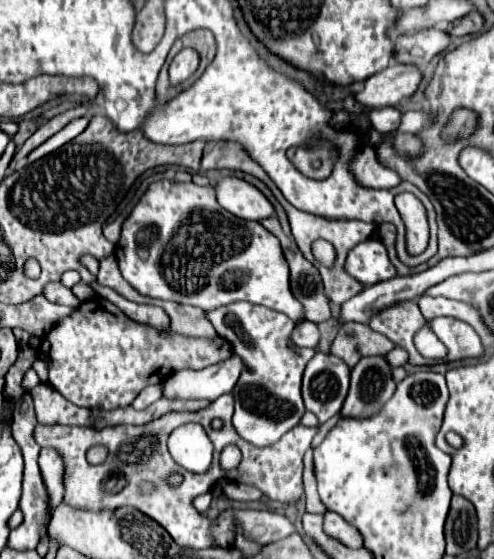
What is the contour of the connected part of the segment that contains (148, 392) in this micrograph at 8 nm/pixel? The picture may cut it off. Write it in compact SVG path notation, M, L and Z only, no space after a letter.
M158 382L158 384L152 384L152 386L146 386L138 396L136 396L136 400L132 402L132 406L136 408L136 410L144 410L144 408L148 408L154 400L158 400L158 398L162 398L162 384Z

